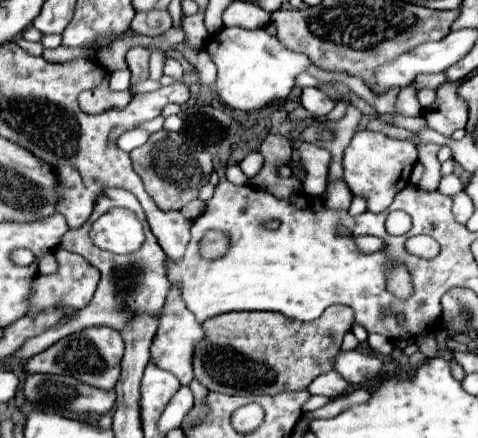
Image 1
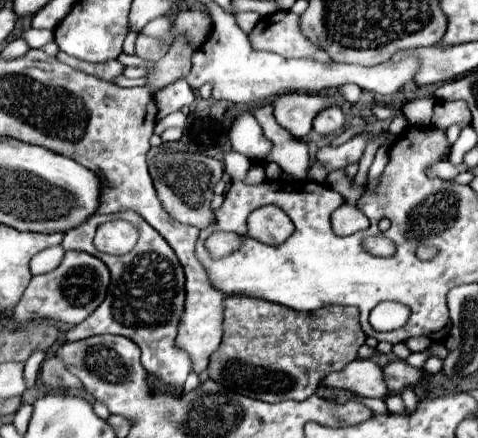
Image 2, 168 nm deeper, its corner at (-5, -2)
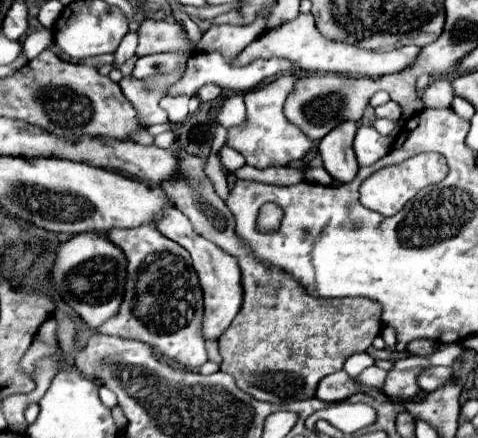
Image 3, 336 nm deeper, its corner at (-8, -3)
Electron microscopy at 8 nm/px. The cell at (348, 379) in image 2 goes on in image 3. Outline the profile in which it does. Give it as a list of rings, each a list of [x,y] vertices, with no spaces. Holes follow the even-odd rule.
[[[414,367],[414,369],[406,369],[406,371],[390,371],[388,379],[384,383],[384,393],[390,395],[418,395],[420,387],[418,387],[418,377],[424,373],[424,367]]]

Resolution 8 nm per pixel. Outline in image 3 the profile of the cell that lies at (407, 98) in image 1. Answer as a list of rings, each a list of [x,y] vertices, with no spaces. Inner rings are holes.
[[[444,77],[440,79],[434,79],[426,89],[424,89],[424,95],[422,95],[424,103],[428,109],[432,107],[450,107],[452,105],[452,99],[454,99],[454,89],[452,89],[452,83]]]

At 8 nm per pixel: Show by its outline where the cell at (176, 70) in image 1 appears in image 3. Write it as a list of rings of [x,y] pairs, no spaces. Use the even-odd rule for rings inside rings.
[[[162,97],[160,107],[168,113],[172,123],[182,123],[188,115],[188,97]]]

